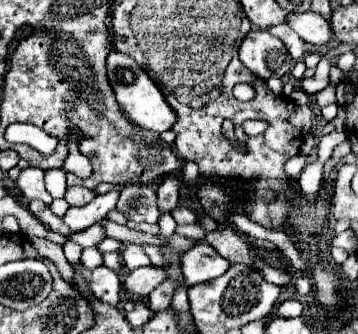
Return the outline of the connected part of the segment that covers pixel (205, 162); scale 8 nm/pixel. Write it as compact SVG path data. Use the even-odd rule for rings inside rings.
M232 54L232 62L228 62L228 70L224 70L220 80L220 96L174 96L168 98L168 104L178 114L178 122L172 126L176 132L176 150L184 160L192 160L200 166L200 174L216 176L216 178L242 178L252 184L256 200L248 204L248 218L268 226L282 228L282 222L292 206L290 186L286 180L284 164L288 158L296 156L302 144L302 132L288 122L288 116L294 112L294 102L286 96L276 96L264 80L256 78L248 68L238 62L238 54ZM238 82L248 82L254 86L256 96L250 102L240 102L232 96L232 88ZM230 118L236 128L238 140L248 148L246 154L240 154L220 132L222 122ZM244 120L264 120L268 128L264 134L246 136L242 130Z

